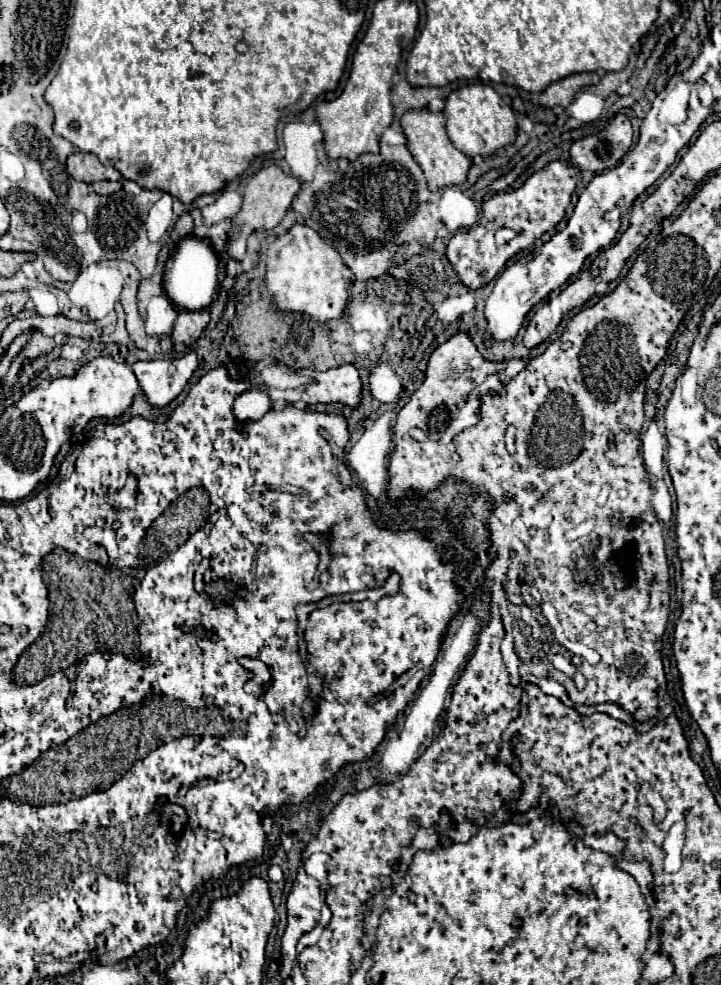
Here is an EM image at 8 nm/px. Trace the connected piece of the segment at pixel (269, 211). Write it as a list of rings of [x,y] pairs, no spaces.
[[[277,165],[265,167],[265,169],[255,173],[255,177],[245,185],[241,209],[239,209],[239,213],[231,221],[227,253],[235,261],[243,261],[243,257],[245,257],[245,243],[247,243],[247,237],[251,233],[255,233],[255,231],[269,231],[283,219],[283,215],[287,213],[287,209],[289,209],[293,197],[297,195],[299,187],[301,187],[301,183],[295,177],[285,175],[281,171],[281,167],[277,167]]]

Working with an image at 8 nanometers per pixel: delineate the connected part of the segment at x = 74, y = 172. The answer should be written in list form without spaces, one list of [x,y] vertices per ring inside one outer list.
[[[73,153],[67,159],[67,173],[75,179],[75,181],[83,181],[83,183],[95,183],[95,181],[119,181],[121,173],[113,167],[105,167],[99,163],[99,159],[91,153]]]

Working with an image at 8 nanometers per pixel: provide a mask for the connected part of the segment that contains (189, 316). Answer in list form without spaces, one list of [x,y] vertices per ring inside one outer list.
[[[203,309],[203,311],[181,311],[177,321],[175,321],[173,333],[171,333],[175,351],[187,353],[189,347],[201,337],[207,323],[209,323],[209,311],[207,309]]]

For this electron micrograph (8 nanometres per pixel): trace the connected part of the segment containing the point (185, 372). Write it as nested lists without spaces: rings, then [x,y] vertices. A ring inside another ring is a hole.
[[[191,351],[181,359],[157,359],[157,361],[137,361],[133,373],[143,389],[149,405],[165,407],[169,405],[187,385],[197,369],[197,355]]]

